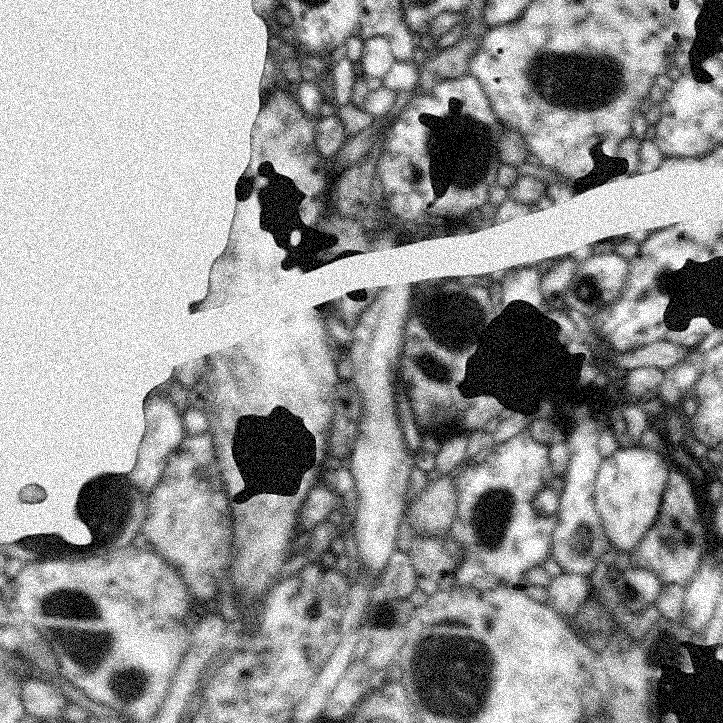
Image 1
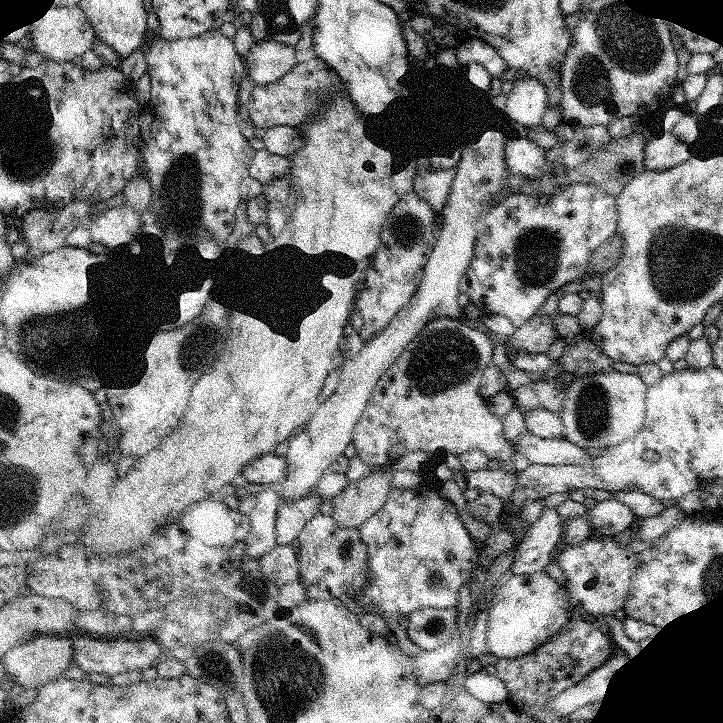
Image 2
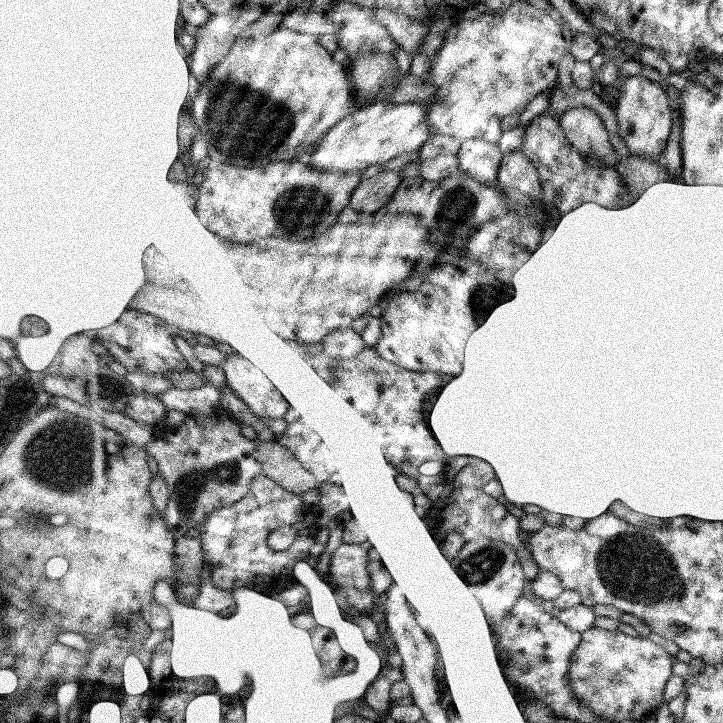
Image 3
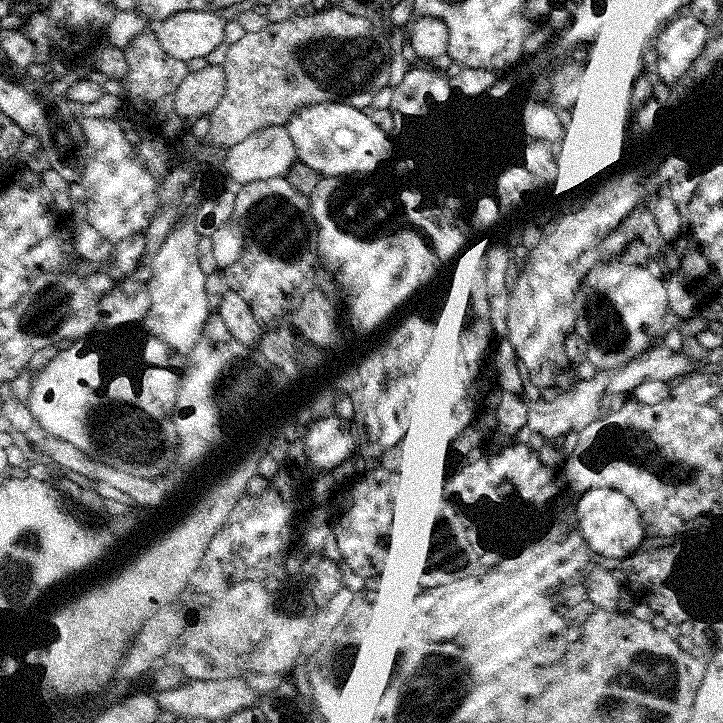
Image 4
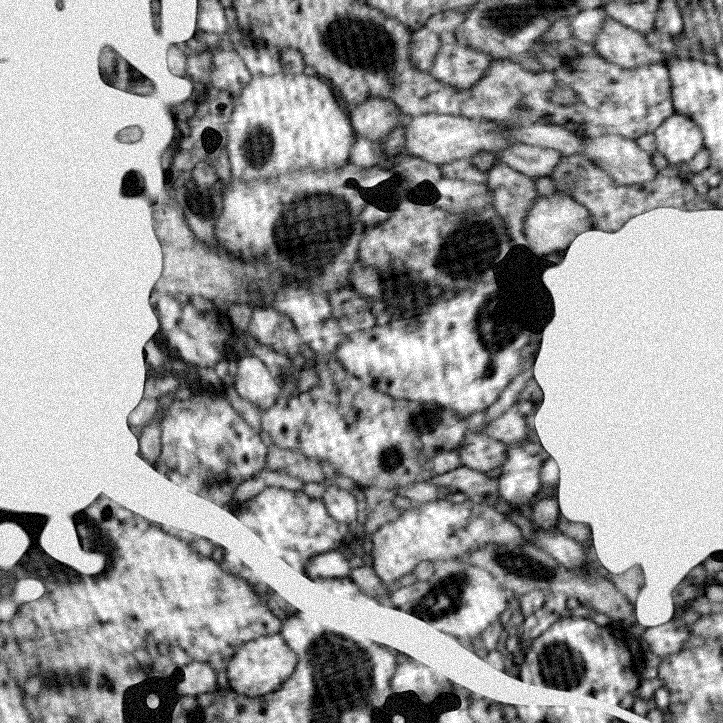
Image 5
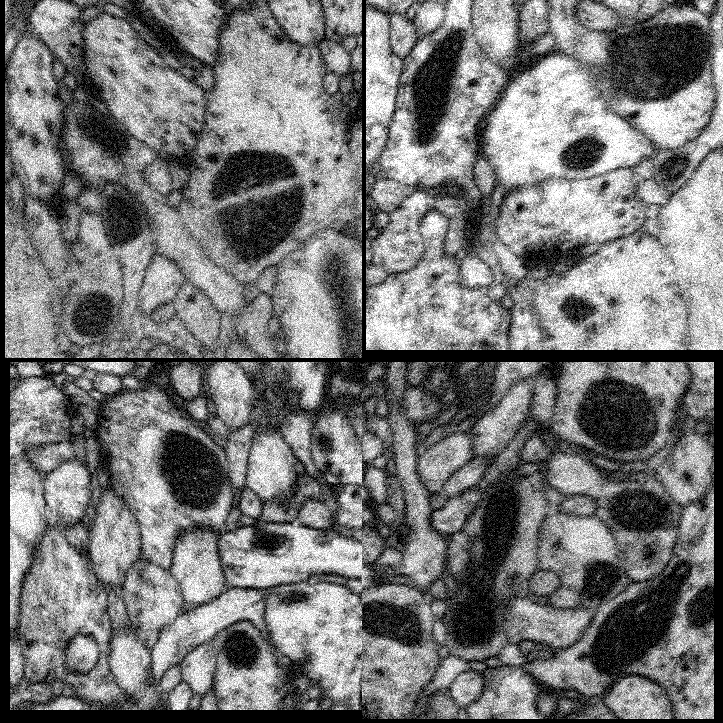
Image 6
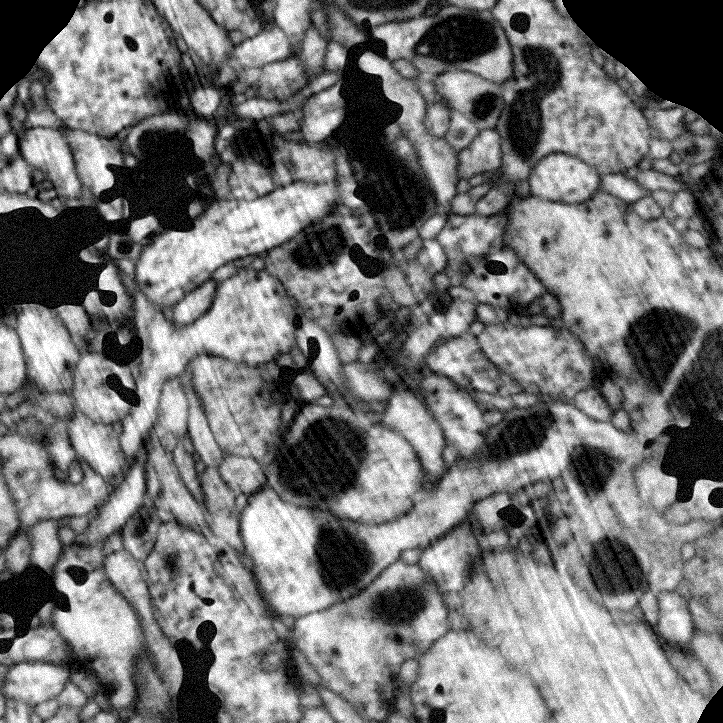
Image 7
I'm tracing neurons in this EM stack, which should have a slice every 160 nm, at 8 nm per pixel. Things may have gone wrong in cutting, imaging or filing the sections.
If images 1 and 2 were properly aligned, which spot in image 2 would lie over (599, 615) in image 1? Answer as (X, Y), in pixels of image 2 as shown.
(429, 696)

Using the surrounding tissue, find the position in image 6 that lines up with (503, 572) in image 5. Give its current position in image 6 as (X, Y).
(523, 512)

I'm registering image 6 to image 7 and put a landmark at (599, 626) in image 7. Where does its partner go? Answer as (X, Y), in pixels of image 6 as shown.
(37, 339)

